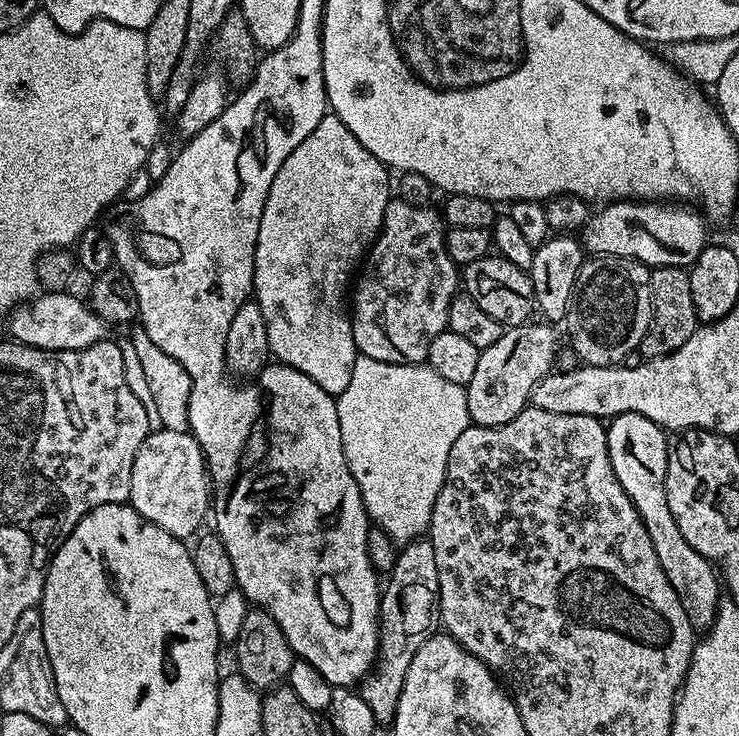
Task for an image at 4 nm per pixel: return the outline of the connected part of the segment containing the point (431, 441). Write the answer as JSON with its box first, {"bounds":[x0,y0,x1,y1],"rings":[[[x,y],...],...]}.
{"bounds":[336,355,471,545],"rings":[[[357,355],[350,385],[336,398],[336,409],[343,450],[369,521],[397,545],[421,539],[428,531],[434,502],[444,485],[450,449],[471,423],[467,389],[442,378],[427,364],[392,364]]]}

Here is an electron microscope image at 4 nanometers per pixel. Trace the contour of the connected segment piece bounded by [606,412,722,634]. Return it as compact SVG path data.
M623 412L621 416L611 417L606 431L610 466L614 466L618 482L634 502L646 526L646 534L650 534L650 542L654 542L654 554L658 554L658 562L662 562L662 570L666 570L666 578L670 586L674 586L682 602L682 610L686 610L686 618L690 618L690 626L697 633L707 633L716 621L722 586L714 565L702 558L686 538L682 538L682 530L678 530L678 522L674 522L674 514L670 514L670 506L666 502L670 440L664 437L667 436L665 429L642 414Z

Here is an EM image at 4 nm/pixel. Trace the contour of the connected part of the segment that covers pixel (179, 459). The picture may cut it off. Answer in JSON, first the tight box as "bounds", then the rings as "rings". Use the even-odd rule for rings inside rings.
{"bounds":[130,431,210,541],"rings":[[[149,431],[134,458],[130,503],[142,518],[180,540],[187,541],[188,536],[195,537],[204,528],[204,515],[210,512],[210,477],[204,451],[191,431]]]}

